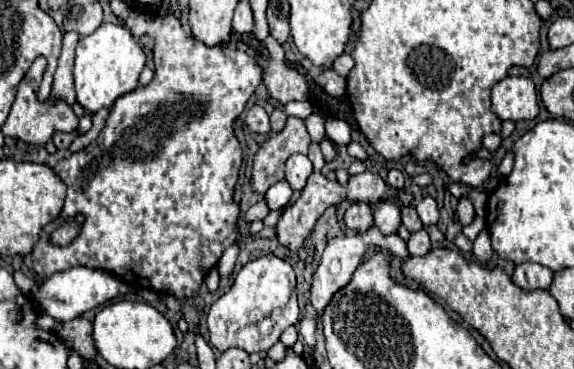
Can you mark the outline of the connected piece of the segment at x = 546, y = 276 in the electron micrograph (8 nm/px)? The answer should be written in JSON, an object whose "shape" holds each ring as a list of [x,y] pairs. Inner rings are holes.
{"shape":[[[521,263],[521,265],[515,265],[513,283],[523,291],[535,291],[535,289],[549,291],[553,283],[553,271],[537,263]]]}

